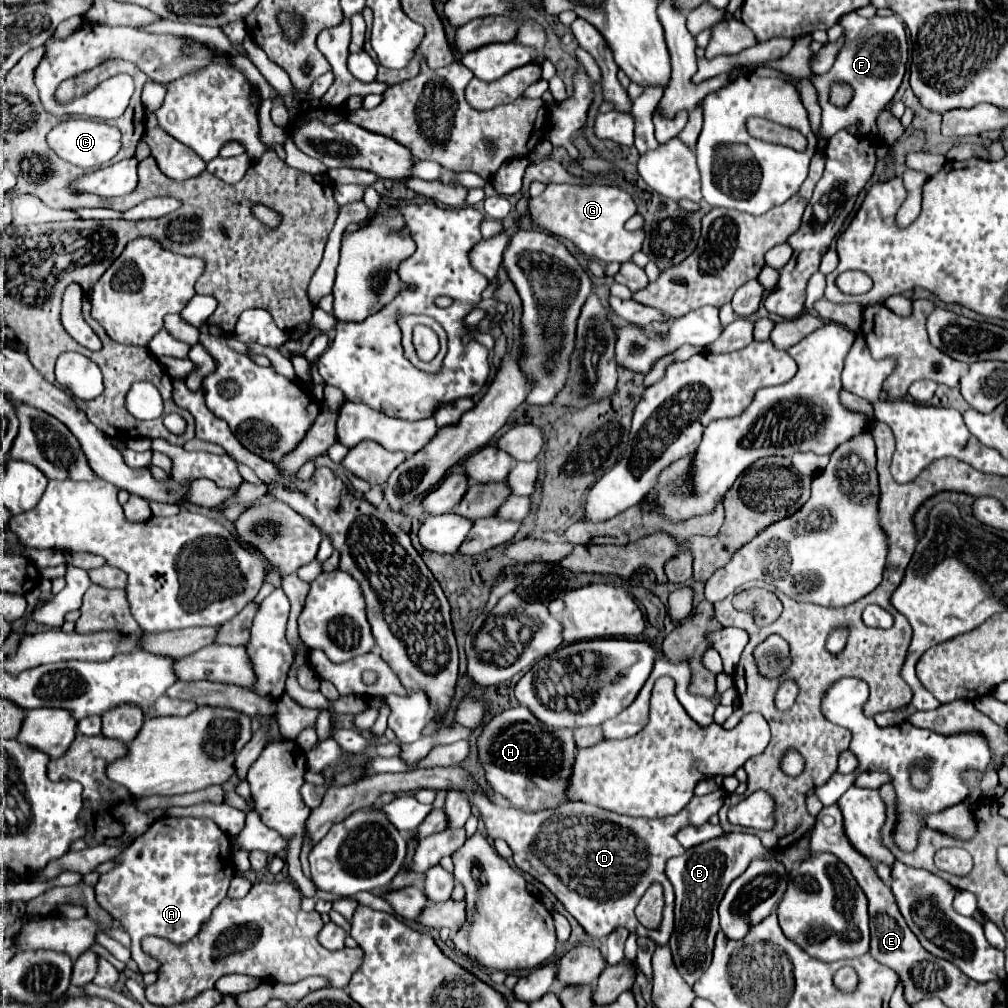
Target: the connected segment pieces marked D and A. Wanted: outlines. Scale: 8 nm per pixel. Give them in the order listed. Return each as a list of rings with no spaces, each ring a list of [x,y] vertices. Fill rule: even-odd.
[[[721,789],[707,793],[703,797],[693,797],[691,803],[679,811],[679,815],[667,817],[667,819],[645,819],[645,817],[629,817],[619,815],[583,801],[571,801],[563,803],[559,807],[549,807],[543,811],[523,811],[517,807],[502,807],[491,803],[485,795],[475,795],[475,807],[479,809],[479,815],[485,823],[487,835],[491,839],[503,839],[513,849],[513,861],[515,865],[541,881],[563,905],[565,909],[579,921],[579,925],[585,929],[587,935],[595,939],[607,937],[611,931],[615,931],[619,925],[625,927],[631,933],[637,933],[637,937],[649,937],[655,945],[667,945],[671,933],[673,933],[673,905],[675,895],[673,887],[665,875],[665,863],[667,859],[675,855],[683,855],[681,843],[675,839],[677,831],[681,831],[687,825],[701,825],[707,823],[711,815],[715,815],[723,805],[725,793]],[[661,883],[665,889],[665,909],[663,909],[663,921],[661,927],[655,931],[645,929],[641,923],[637,925],[635,907],[649,885]]]
[[[159,817],[145,835],[133,841],[133,845],[119,855],[121,865],[113,871],[99,877],[95,885],[97,903],[115,919],[119,919],[125,931],[131,937],[131,953],[139,965],[141,973],[157,971],[159,961],[151,955],[143,953],[141,939],[145,935],[165,937],[173,943],[187,943],[193,939],[201,923],[205,923],[213,909],[225,899],[231,879],[235,877],[233,861],[231,861],[231,841],[227,833],[223,833],[213,819],[197,819],[197,817]]]

